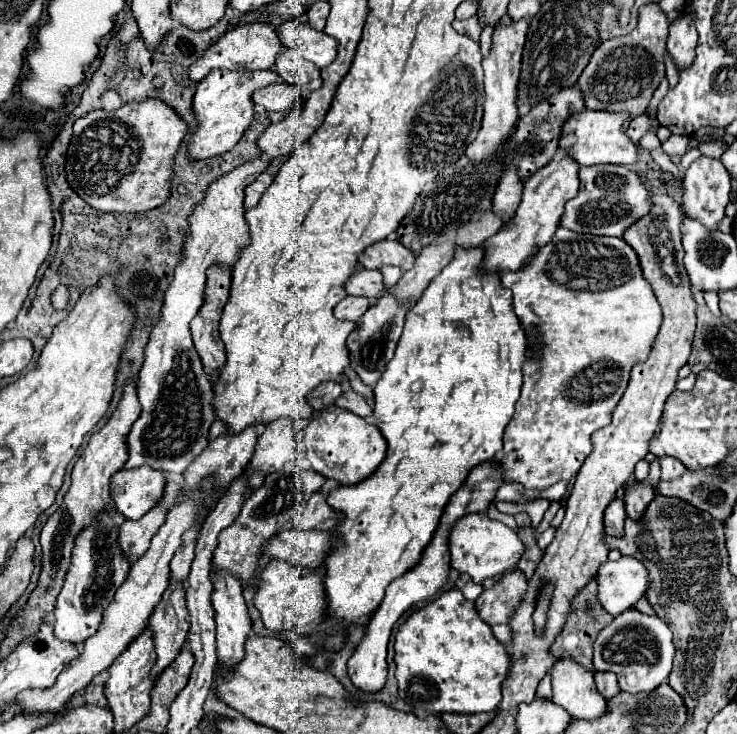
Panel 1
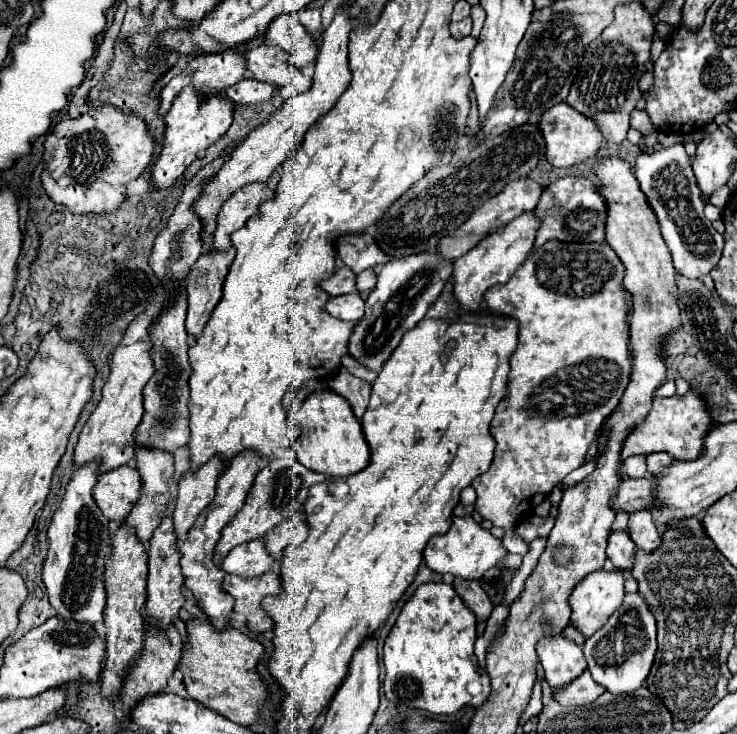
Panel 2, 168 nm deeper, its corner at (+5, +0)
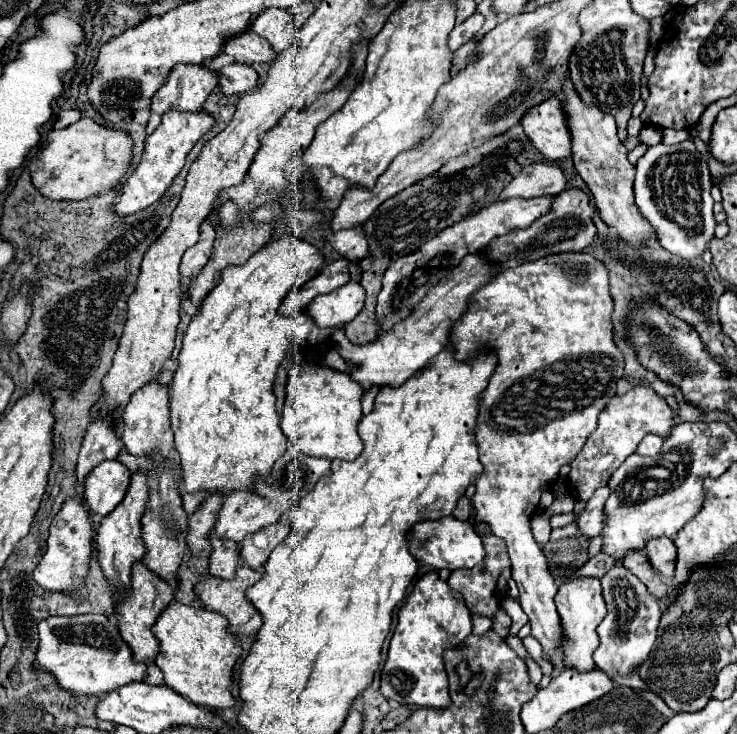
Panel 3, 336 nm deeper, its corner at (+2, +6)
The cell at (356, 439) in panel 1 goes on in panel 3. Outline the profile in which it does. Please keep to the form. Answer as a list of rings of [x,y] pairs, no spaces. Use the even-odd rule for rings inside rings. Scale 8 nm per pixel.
[[[294,362],[288,369],[288,396],[282,414],[282,430],[290,444],[308,456],[352,462],[362,454],[362,440],[356,432],[358,420],[362,418],[360,398],[360,384],[346,372]]]

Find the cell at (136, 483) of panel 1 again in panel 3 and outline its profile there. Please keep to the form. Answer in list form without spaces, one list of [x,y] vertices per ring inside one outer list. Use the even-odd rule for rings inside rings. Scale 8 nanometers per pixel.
[[[118,460],[98,464],[86,478],[84,498],[92,512],[108,516],[128,492],[132,472]]]

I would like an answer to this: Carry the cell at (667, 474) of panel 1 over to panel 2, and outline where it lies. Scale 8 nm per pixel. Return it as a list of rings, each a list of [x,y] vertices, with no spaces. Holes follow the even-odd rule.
[[[653,452],[653,454],[647,456],[647,470],[651,474],[655,474],[661,466],[667,466],[667,462],[671,462],[671,460],[673,458],[669,454],[665,454],[665,452]]]

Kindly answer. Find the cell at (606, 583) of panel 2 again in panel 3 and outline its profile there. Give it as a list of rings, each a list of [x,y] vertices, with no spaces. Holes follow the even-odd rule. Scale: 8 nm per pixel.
[[[578,576],[578,578],[572,578],[572,580],[564,582],[558,588],[558,594],[556,594],[556,606],[558,606],[560,618],[562,618],[564,634],[568,638],[568,642],[562,648],[566,668],[574,668],[574,670],[580,670],[580,672],[592,670],[594,668],[592,654],[598,648],[596,626],[606,616],[606,602],[604,602],[604,596],[602,596],[600,578],[582,578],[582,576]]]

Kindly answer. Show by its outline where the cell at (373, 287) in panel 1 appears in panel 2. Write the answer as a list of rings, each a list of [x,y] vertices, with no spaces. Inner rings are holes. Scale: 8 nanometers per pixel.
[[[347,266],[335,270],[331,278],[327,278],[327,280],[323,280],[319,284],[321,284],[321,290],[327,292],[329,296],[341,296],[341,294],[357,292],[357,288],[355,288],[355,274]]]

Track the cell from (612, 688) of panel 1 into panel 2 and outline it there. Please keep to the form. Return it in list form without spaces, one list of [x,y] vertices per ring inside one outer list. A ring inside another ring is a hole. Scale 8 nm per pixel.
[[[585,670],[581,676],[577,676],[575,680],[571,680],[563,688],[553,688],[551,690],[553,698],[561,706],[583,706],[583,704],[591,704],[603,692],[605,692],[605,688],[599,686],[597,682],[593,682],[589,670]]]

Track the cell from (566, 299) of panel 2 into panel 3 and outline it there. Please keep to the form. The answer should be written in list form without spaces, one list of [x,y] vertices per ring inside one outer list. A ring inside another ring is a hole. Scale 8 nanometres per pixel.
[[[562,252],[496,274],[496,278],[468,300],[468,310],[454,324],[450,336],[458,360],[472,356],[480,344],[490,344],[498,354],[498,368],[484,392],[476,424],[476,442],[480,446],[484,472],[476,480],[472,504],[476,508],[476,520],[486,520],[492,532],[506,542],[512,560],[512,578],[520,590],[520,606],[532,624],[530,634],[542,644],[544,654],[558,670],[566,670],[564,652],[560,652],[564,632],[554,604],[558,584],[548,570],[540,544],[530,532],[530,520],[538,510],[542,492],[552,490],[560,468],[576,458],[588,436],[596,430],[604,404],[616,394],[616,382],[624,376],[624,354],[614,342],[612,310],[614,300],[610,296],[608,270],[604,264],[588,252]]]

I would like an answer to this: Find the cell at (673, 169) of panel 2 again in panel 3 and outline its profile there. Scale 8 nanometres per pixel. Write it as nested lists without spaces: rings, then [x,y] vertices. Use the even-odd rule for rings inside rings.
[[[692,140],[676,146],[656,144],[636,164],[636,206],[644,218],[658,230],[658,242],[668,252],[692,260],[708,250],[714,238],[716,220],[712,214],[712,178],[706,166],[706,158],[696,150]]]

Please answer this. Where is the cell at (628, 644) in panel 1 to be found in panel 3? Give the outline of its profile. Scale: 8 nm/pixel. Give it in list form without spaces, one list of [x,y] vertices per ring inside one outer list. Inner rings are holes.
[[[622,564],[612,568],[606,576],[602,576],[602,588],[604,588],[604,600],[608,604],[606,618],[598,624],[598,636],[600,646],[594,652],[596,666],[606,672],[610,678],[632,674],[640,668],[640,664],[646,662],[650,656],[650,650],[656,640],[658,622],[662,616],[660,600],[648,592],[648,588]]]

